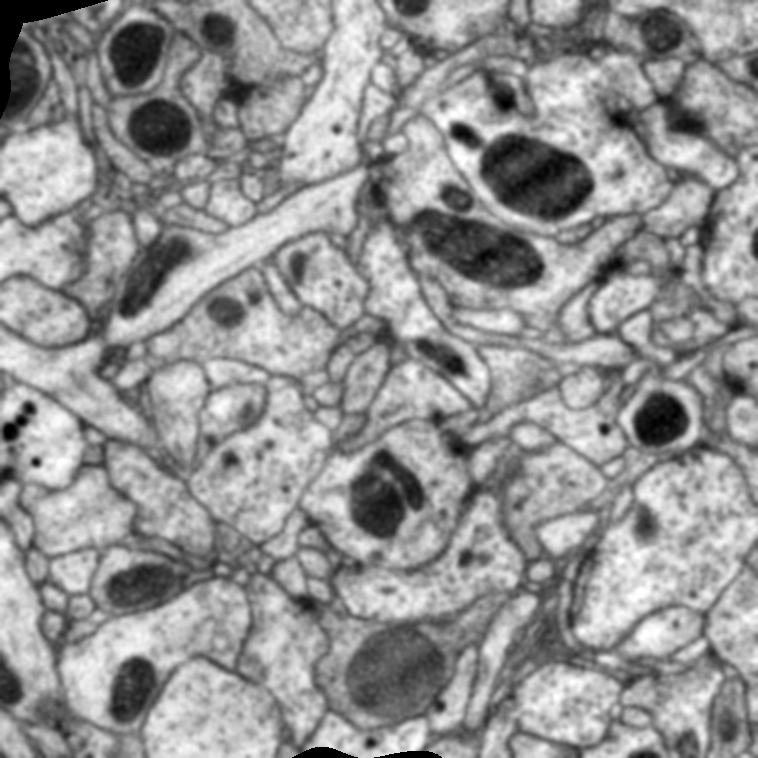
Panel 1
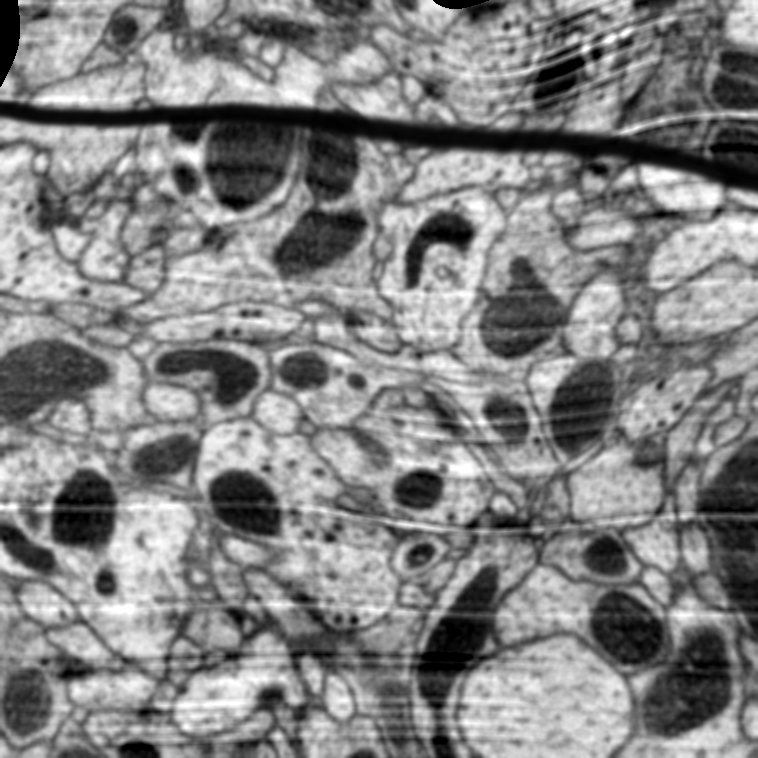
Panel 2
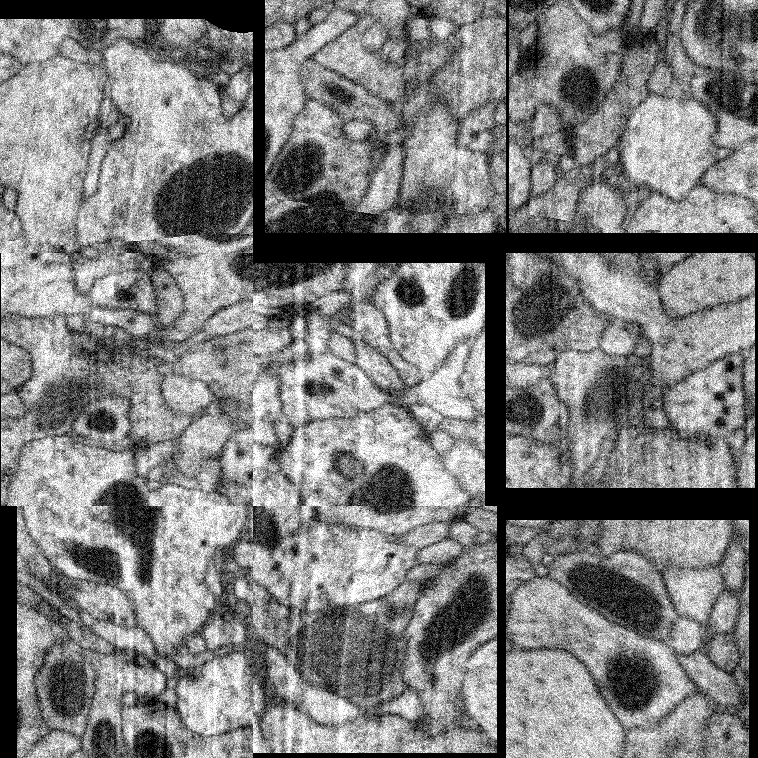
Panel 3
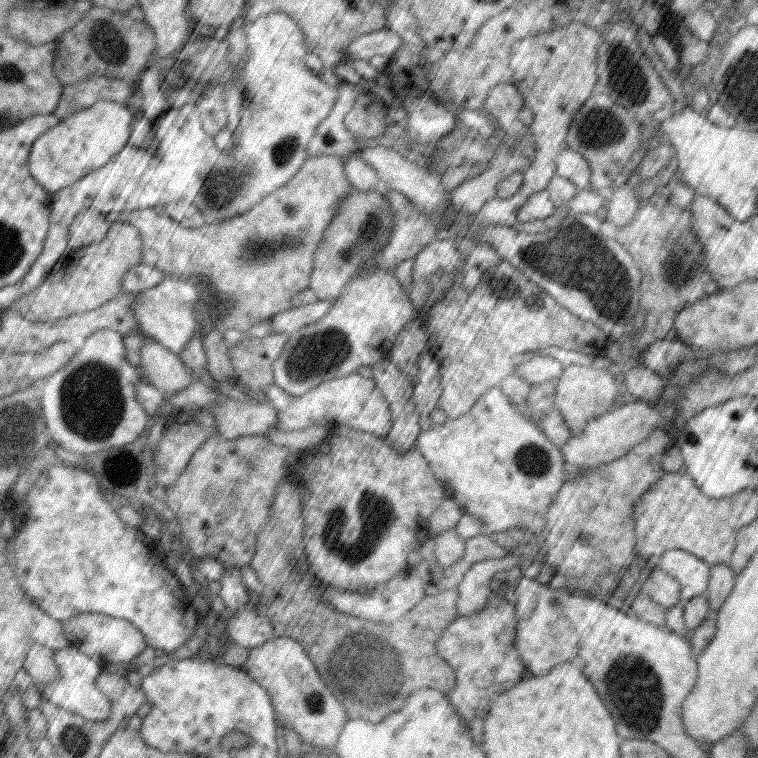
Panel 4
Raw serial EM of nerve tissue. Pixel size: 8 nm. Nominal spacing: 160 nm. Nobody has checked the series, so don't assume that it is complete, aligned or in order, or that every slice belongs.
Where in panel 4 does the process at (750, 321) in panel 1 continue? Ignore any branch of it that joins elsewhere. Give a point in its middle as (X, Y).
(284, 104)

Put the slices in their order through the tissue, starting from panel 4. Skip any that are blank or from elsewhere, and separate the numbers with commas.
4, 1, 3, 2

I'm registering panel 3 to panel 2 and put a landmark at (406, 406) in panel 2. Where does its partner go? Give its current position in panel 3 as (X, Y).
(387, 419)

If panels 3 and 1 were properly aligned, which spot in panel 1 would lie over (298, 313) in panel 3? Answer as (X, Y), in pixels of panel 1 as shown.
(447, 307)

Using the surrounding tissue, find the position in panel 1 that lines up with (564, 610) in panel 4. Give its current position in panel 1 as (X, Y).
(193, 610)

